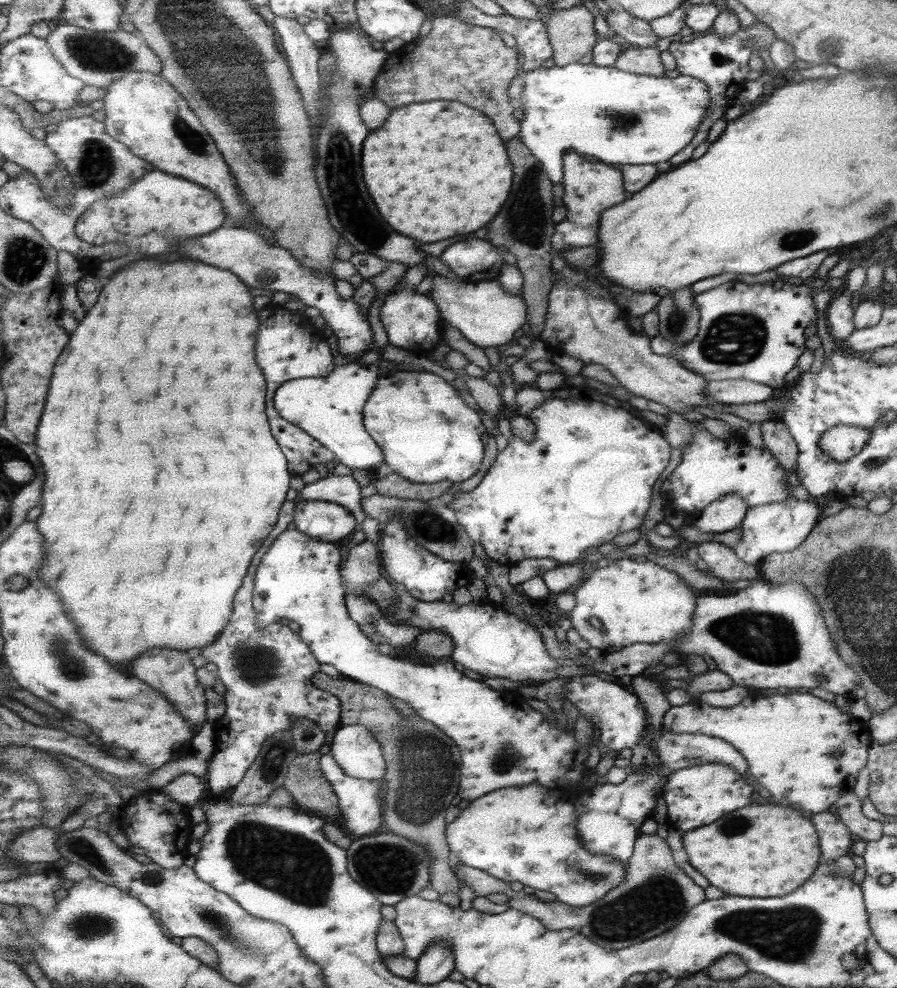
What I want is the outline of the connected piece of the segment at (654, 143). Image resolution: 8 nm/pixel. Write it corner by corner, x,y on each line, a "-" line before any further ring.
572,63
528,71
526,80
526,93
520,100
525,113
521,121
522,140
545,164
555,184
560,184
565,179
565,156
572,149
621,167
671,161
686,146
690,146
710,104
708,85
694,76
682,74
669,78
626,72
616,66

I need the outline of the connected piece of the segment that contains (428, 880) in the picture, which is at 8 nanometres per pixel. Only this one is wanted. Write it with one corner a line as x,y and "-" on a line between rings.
384,832
380,836
366,836
350,848
349,870
352,877
360,884
364,885
370,892
376,893
378,898
385,904
397,906
405,898
416,896
425,888
430,888
433,884
434,856
426,846
417,844
410,838
399,836
392,832

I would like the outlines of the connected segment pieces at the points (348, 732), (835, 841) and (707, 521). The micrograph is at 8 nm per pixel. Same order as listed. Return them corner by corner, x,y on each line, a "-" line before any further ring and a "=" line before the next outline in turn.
340,726
332,743
332,753
346,773
354,777
385,780
388,774
384,747
367,726
=
828,811
816,813
810,820
818,832
822,860
834,862
852,853
851,847
856,839
842,820
832,816
=
736,494
714,500
692,520
700,532
722,534
740,526
748,514
749,505

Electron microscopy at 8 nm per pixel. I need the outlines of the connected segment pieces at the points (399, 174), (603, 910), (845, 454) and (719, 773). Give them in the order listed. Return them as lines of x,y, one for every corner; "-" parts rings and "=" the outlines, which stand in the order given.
434,100
392,110
384,128
388,132
374,132
374,136
366,140
364,168
374,200
378,200
382,214
390,224
394,224
394,228
398,228
398,232
422,242
440,242
470,234
472,230
490,224
510,198
514,186
514,164
494,122
484,112
462,102
=
643,834
638,840
636,855
629,862
627,876
624,883
614,888
610,895
606,895
598,904
586,908
576,908
562,901
546,902
542,898
528,892
516,892
512,884
501,880
493,874
476,868
474,865
458,863
455,868
457,876
478,896
490,896
490,894
504,893
510,896
508,902
511,909
530,913
540,918
546,926
555,931
566,929
578,929
598,944
614,950
629,948
643,944
673,930
684,922
688,914
694,910
694,906
705,902
704,888
694,884
694,880
684,872
684,868
676,866
674,852
667,840
658,834
=
834,425
820,437
820,446
836,462
846,462
848,458
860,454
868,440
872,438
870,430
856,425
=
706,763
670,772
670,781
664,789
664,798
669,804
670,827
690,832
694,828
712,824
722,814
748,806
752,802
752,786
748,786
746,780
742,780
742,776
732,765

